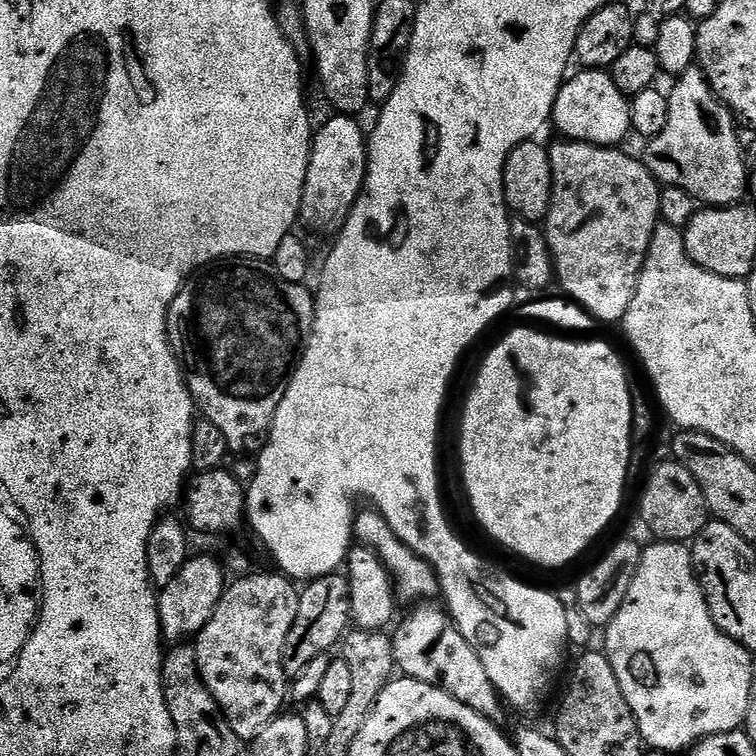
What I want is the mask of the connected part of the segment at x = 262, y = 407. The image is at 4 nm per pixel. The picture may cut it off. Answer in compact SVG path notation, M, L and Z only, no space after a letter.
M237 256L225 259L223 262L213 262L201 268L191 280L185 282L178 298L174 298L174 302L168 308L168 341L172 343L172 351L184 367L184 380L188 384L192 399L196 402L199 415L209 420L214 426L218 426L222 434L226 434L226 442L233 453L242 451L247 440L252 440L255 436L263 437L267 433L272 426L274 414L290 386L292 371L296 369L296 365L304 354L304 347L308 344L308 335L311 334L316 321L316 297L311 291L308 293L306 289L304 284L286 282L286 278L278 274L275 263L267 259Z

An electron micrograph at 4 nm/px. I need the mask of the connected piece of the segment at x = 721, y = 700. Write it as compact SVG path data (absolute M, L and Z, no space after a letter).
M652 542L649 548L645 547L640 554L640 565L634 574L634 582L630 582L630 590L626 590L626 602L614 614L614 618L603 629L604 645L602 651L608 657L610 666L614 666L614 674L618 674L618 686L622 686L622 694L626 694L626 702L630 702L630 710L634 710L634 718L638 722L640 737L644 739L649 749L657 748L660 752L680 752L691 749L702 738L722 734L723 732L735 732L745 727L750 706L750 690L754 687L752 680L753 653L747 648L734 642L710 618L708 603L704 592L700 588L700 581L696 578L696 569L692 566L692 553L680 542Z

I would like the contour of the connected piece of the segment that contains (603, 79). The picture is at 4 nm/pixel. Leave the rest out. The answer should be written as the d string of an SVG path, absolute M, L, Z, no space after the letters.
M580 70L580 73L569 75L560 87L558 98L554 102L551 123L556 124L559 134L565 140L577 140L579 144L596 144L599 148L611 148L620 146L627 136L632 132L630 122L630 100L614 86L614 78L608 70Z

